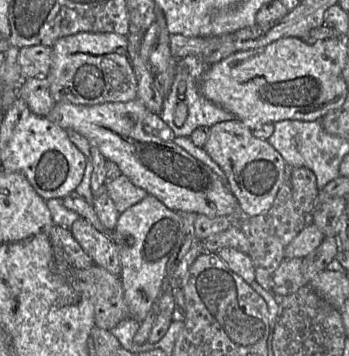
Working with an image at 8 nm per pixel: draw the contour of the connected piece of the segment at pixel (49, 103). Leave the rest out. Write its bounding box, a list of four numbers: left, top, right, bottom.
[19,77,55,117]

